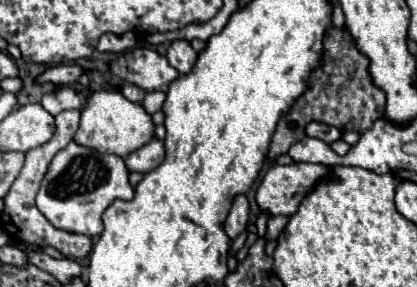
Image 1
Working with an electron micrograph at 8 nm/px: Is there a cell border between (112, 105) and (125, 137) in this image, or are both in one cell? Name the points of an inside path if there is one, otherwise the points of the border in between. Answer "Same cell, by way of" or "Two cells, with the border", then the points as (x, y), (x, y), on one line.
Same cell, by way of (123, 120)

